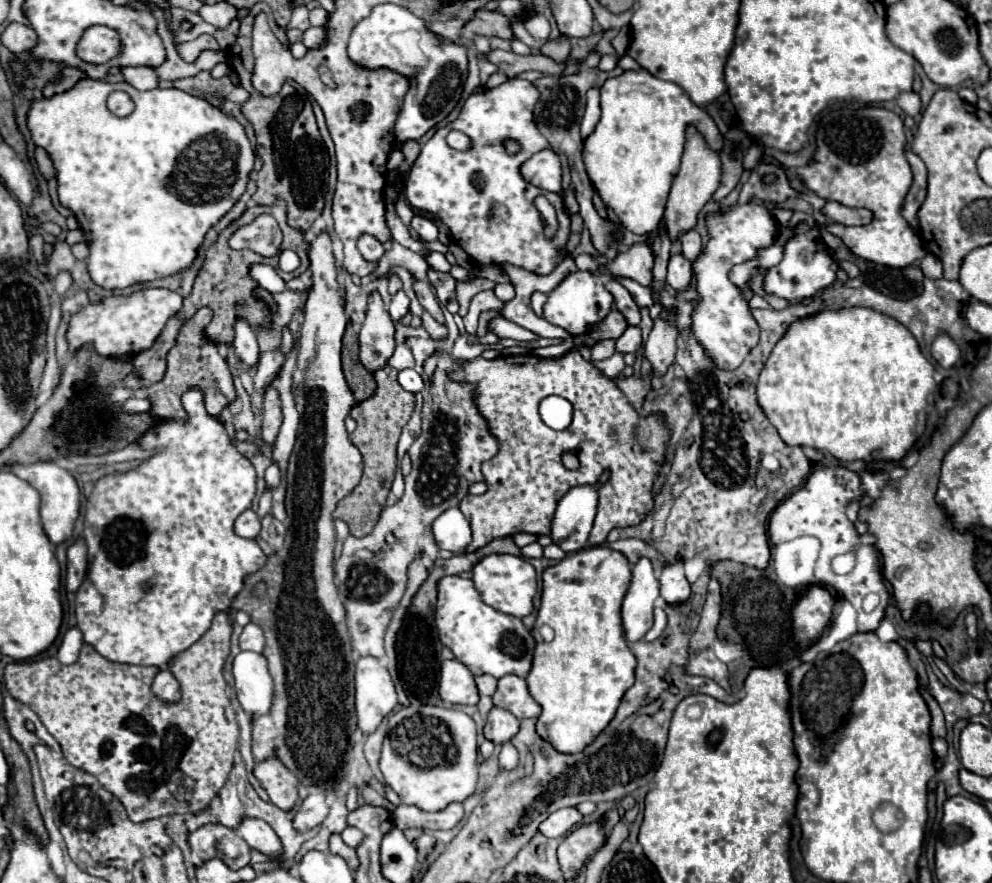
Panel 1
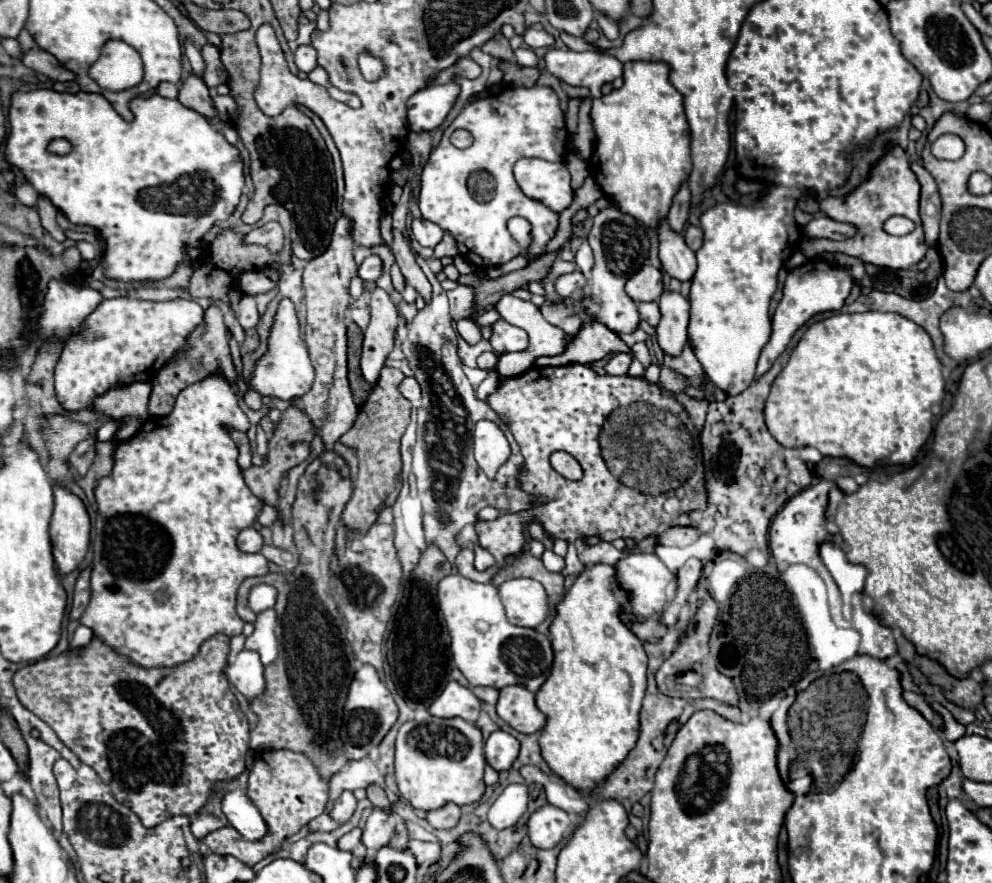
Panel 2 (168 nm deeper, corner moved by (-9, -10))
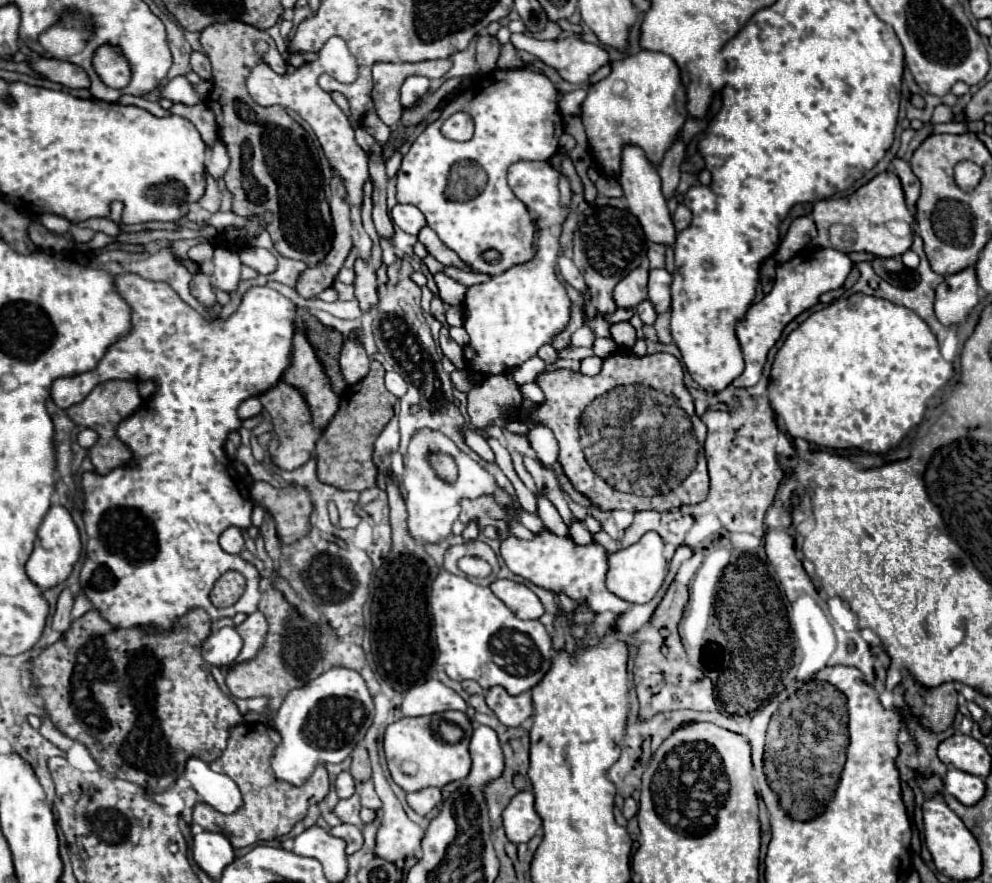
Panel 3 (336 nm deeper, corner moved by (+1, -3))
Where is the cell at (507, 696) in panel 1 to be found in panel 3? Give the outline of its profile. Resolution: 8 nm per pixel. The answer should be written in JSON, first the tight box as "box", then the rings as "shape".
{"box":[486,687,532,727],"shape":[[[490,687],[486,693],[486,705],[506,727],[520,727],[532,715],[530,693],[510,695],[504,687]]]}

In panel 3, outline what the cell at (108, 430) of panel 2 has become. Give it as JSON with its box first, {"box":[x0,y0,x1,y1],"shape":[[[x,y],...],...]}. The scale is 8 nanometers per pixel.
{"box":[78,429,96,449],"shape":[[[82,429],[78,433],[78,443],[80,443],[80,447],[90,449],[96,443],[96,431],[94,429]]]}

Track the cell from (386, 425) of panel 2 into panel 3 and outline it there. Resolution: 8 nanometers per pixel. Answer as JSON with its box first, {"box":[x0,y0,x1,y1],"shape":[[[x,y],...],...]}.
{"box":[316,361,396,491],"shape":[[[372,361],[370,373],[356,385],[350,385],[348,391],[342,395],[338,413],[322,431],[316,443],[320,481],[330,485],[334,481],[338,489],[354,489],[354,491],[366,491],[376,485],[378,467],[372,459],[374,441],[388,425],[388,421],[394,417],[394,403],[396,403],[396,397],[384,385],[384,373],[386,371],[382,363]]]}

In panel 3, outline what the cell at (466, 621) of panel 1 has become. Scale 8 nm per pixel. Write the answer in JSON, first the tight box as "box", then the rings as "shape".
{"box":[429,569,552,695],"shape":[[[440,569],[438,577],[431,584],[429,609],[432,613],[432,629],[438,639],[438,663],[444,665],[446,673],[454,681],[474,679],[482,689],[502,685],[510,695],[524,693],[532,689],[550,669],[552,659],[552,639],[540,621],[518,619],[492,591],[490,587],[476,585],[466,577],[452,575]]]}

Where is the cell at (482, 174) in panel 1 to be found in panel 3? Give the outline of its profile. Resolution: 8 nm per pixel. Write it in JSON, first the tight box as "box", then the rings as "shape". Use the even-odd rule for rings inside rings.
{"box":[398,67,564,275],"shape":[[[526,67],[496,69],[488,77],[484,77],[476,89],[470,89],[448,101],[442,115],[432,125],[428,125],[426,131],[412,143],[398,169],[398,203],[416,205],[424,213],[428,227],[432,227],[436,235],[460,255],[462,261],[470,263],[474,273],[500,275],[518,263],[530,261],[534,255],[534,219],[530,217],[528,207],[506,185],[504,171],[508,171],[508,167],[520,159],[552,159],[560,151],[562,133],[564,121],[558,109],[558,93],[546,75],[530,71]],[[458,111],[468,113],[474,121],[474,135],[470,141],[450,141],[440,133],[442,123]],[[476,183],[486,185],[482,189],[476,189]],[[490,249],[500,253],[500,261],[488,263],[484,259],[484,253]]]}

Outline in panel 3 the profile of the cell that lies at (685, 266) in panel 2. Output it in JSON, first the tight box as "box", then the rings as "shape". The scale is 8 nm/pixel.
{"box":[620,147,676,247],"shape":[[[626,147],[622,153],[622,173],[620,173],[620,185],[624,189],[624,199],[630,207],[630,211],[638,217],[638,221],[642,223],[642,229],[646,233],[646,237],[658,245],[666,245],[666,247],[674,247],[676,243],[676,227],[672,223],[672,217],[668,213],[666,207],[666,199],[660,191],[660,177],[658,177],[658,169],[646,159],[644,151],[640,147]]]}

